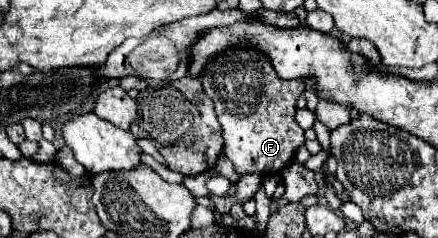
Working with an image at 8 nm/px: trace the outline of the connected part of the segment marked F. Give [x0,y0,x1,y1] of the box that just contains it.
[201,46,305,174]

